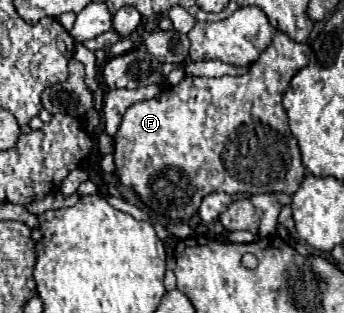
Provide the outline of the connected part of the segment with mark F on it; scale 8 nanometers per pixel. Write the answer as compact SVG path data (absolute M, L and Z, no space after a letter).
M276 32L272 44L246 74L220 78L186 76L180 84L166 86L156 98L132 104L114 136L114 160L120 182L138 192L154 212L160 210L172 220L188 220L210 192L294 194L304 180L306 168L302 164L298 142L290 132L282 96L284 84L288 88L294 74L308 64L310 52L308 44L298 44L284 32Z

